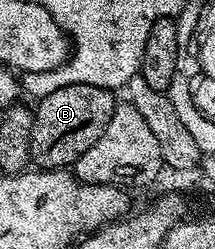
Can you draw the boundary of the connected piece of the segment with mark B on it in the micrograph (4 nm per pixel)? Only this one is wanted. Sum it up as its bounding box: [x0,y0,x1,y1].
[31,84,118,170]

